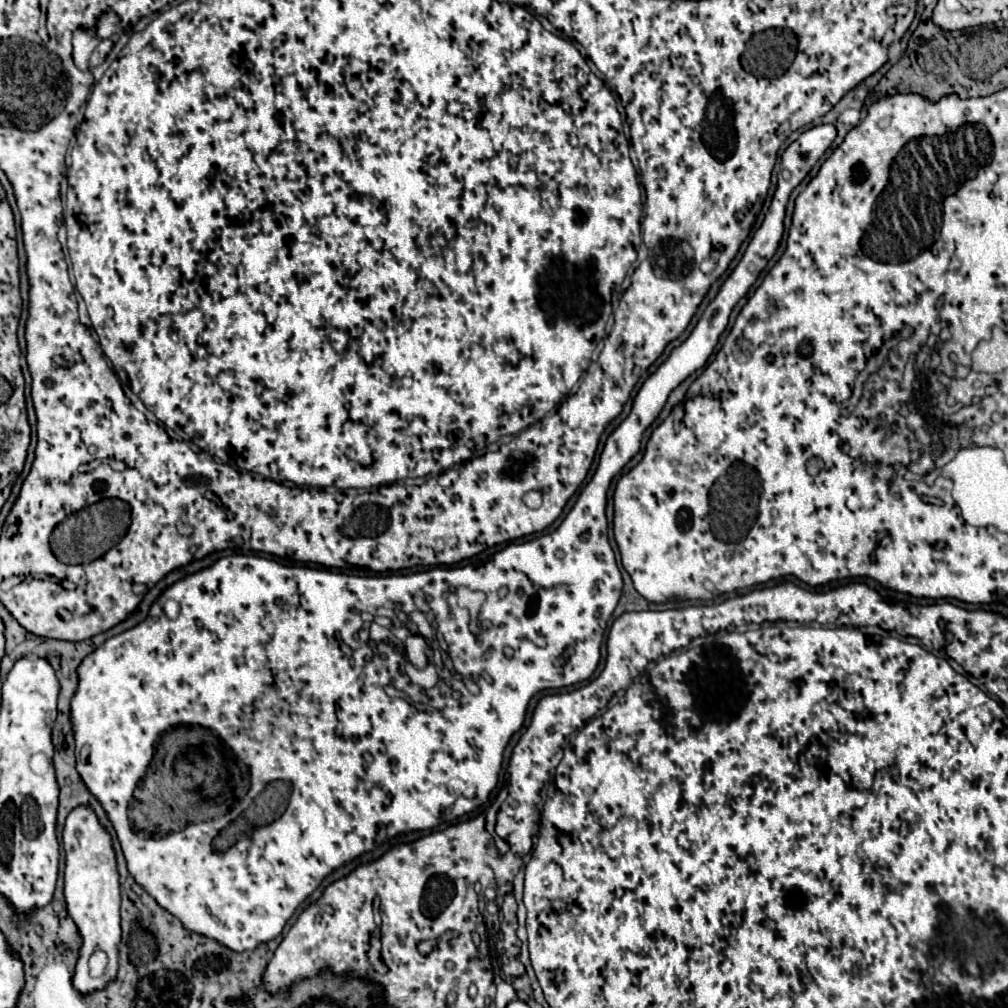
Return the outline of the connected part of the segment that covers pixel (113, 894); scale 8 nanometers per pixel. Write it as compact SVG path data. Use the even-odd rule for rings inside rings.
M76 807L66 817L64 851L66 851L66 871L64 871L66 909L82 937L72 983L78 993L90 995L94 991L106 989L116 979L118 973L118 945L122 941L122 929L120 929L120 883L118 883L116 855L112 849L110 835L100 827L96 815L88 807ZM96 945L108 951L110 959L110 965L102 977L90 977L88 969L88 957Z

